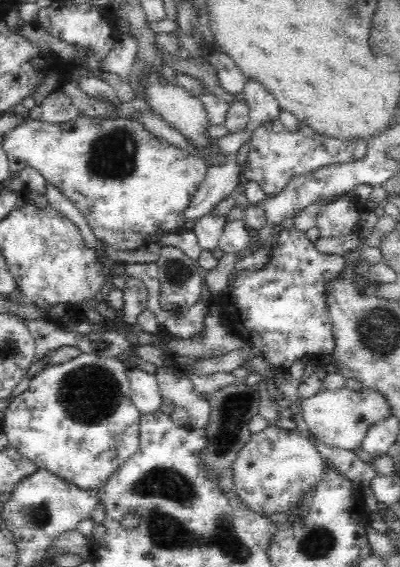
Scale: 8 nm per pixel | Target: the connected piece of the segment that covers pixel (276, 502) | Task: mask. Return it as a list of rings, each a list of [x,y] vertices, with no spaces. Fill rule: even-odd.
[[[270,425],[262,431],[252,433],[250,442],[238,452],[236,463],[232,466],[234,488],[232,493],[242,497],[244,503],[260,513],[262,516],[288,512],[295,506],[295,502],[302,493],[316,484],[322,478],[326,460],[320,455],[315,445],[308,439],[305,432],[301,430],[280,429]]]

